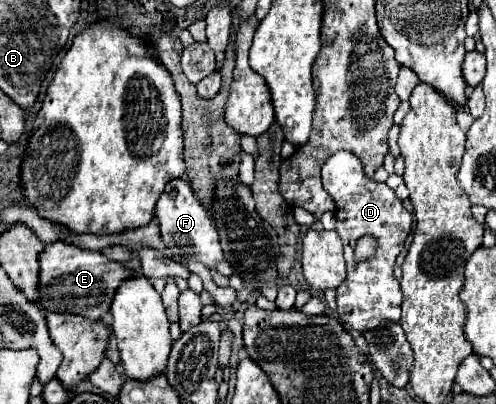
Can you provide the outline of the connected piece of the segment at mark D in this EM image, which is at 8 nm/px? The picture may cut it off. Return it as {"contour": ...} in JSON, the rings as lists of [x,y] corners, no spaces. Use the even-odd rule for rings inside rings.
{"contour":[[[338,151],[324,163],[322,185],[336,201],[336,231],[344,241],[344,257],[348,267],[346,281],[336,289],[338,315],[342,323],[360,333],[376,329],[382,321],[398,323],[402,291],[398,279],[394,277],[394,263],[404,249],[406,237],[412,231],[412,215],[404,209],[402,201],[386,183],[368,179],[356,155],[348,151]],[[364,235],[374,237],[378,247],[370,259],[356,261],[354,247]]]}

